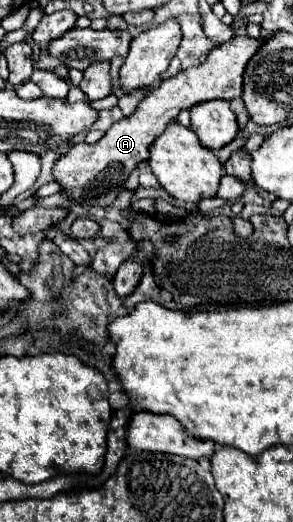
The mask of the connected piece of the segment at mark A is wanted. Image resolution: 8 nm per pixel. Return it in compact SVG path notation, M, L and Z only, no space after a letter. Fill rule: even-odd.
M240 36L224 42L208 54L208 60L204 64L182 70L170 80L162 80L156 88L152 88L152 92L144 96L132 116L112 124L112 128L96 144L80 142L70 146L70 150L62 154L52 168L54 180L62 186L62 192L70 196L70 202L74 204L74 198L78 198L78 204L112 206L118 194L124 190L124 182L128 180L132 168L148 158L148 146L154 142L156 136L160 136L160 132L164 132L170 120L176 120L180 110L206 100L240 98L242 72L262 40L264 38L252 40ZM94 156L98 156L98 162L94 160Z

